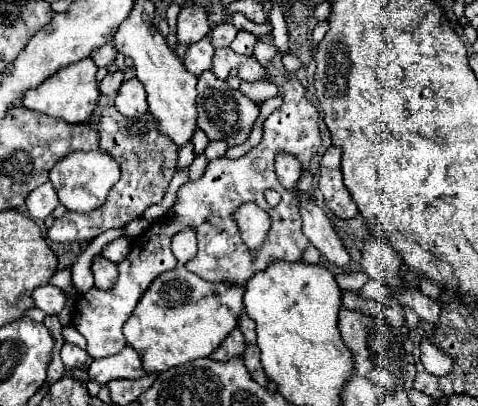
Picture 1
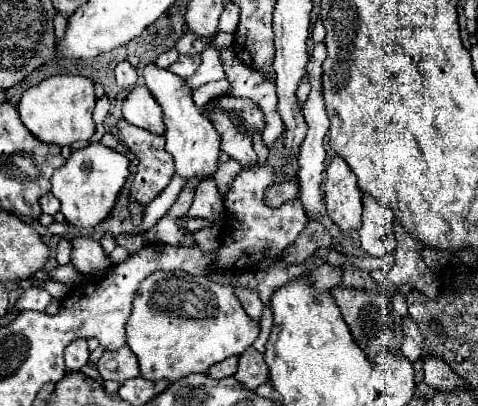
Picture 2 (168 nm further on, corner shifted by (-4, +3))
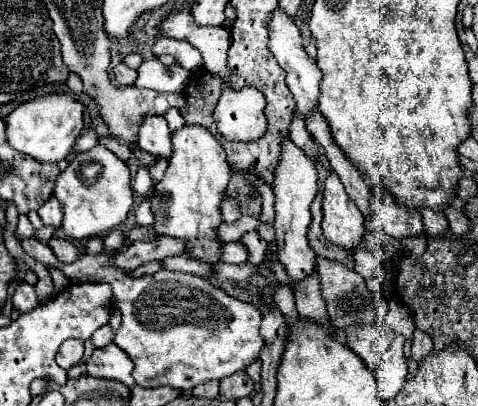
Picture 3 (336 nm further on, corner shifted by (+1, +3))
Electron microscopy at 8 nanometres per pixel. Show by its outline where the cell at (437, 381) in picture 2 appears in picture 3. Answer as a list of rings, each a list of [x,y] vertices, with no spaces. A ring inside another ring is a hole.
[[[415,328],[415,332],[413,332],[413,346],[411,346],[411,356],[419,362],[425,354],[429,354],[433,350],[433,342],[431,342],[431,338],[425,334],[425,332],[421,332],[419,328]]]

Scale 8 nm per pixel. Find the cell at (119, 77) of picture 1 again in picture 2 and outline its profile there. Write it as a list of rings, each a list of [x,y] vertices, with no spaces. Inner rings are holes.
[[[120,62],[114,68],[114,74],[116,74],[116,84],[120,88],[132,88],[138,80],[138,72],[134,66],[130,66],[130,62]]]

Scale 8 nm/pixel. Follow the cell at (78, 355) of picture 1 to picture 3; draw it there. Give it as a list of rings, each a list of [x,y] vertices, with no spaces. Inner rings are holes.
[[[65,340],[57,352],[57,364],[65,370],[79,364],[83,358],[83,340]]]

